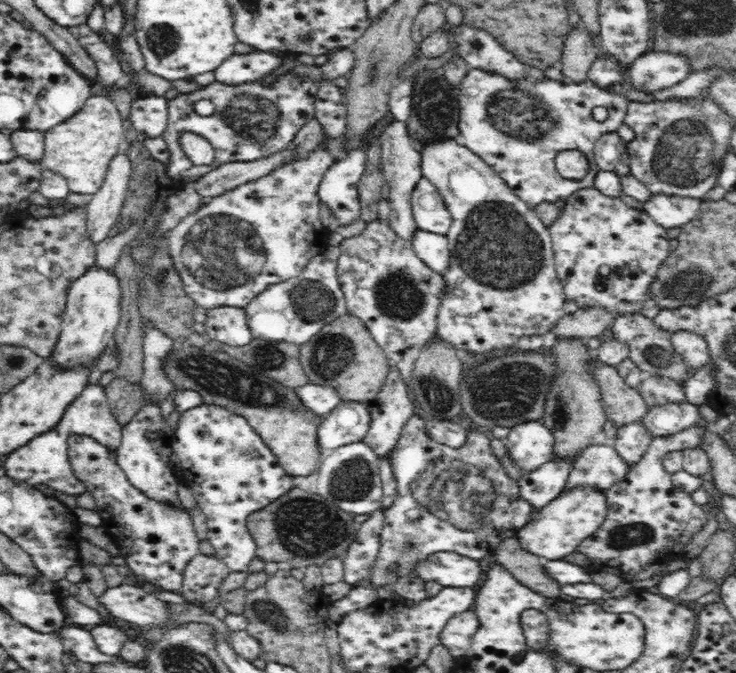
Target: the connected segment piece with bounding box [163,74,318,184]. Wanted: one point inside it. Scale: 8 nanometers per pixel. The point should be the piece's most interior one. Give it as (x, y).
(249, 122)

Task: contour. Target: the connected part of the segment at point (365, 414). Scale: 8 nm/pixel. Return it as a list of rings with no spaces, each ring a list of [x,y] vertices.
[[[344,401],[321,424],[319,442],[326,451],[363,442],[373,418],[366,401]]]

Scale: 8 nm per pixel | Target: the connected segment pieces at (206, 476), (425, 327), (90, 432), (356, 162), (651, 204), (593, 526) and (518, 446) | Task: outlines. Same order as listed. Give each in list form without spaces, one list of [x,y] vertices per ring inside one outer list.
[[[204,403],[181,411],[171,449],[182,468],[184,478],[180,480],[186,480],[187,487],[194,492],[197,506],[206,515],[208,540],[216,550],[215,556],[222,559],[233,572],[248,570],[252,560],[258,556],[258,545],[250,534],[247,518],[291,490],[293,478],[284,471],[279,458],[253,429],[253,426],[250,426],[247,418],[215,404]]]
[[[386,220],[367,223],[361,235],[344,239],[339,248],[337,270],[348,313],[359,316],[366,323],[374,340],[385,350],[391,364],[407,382],[422,344],[428,336],[436,333],[438,304],[444,291],[444,279],[416,256],[413,243],[398,237]]]
[[[88,385],[81,397],[69,406],[62,420],[52,430],[35,436],[24,446],[20,446],[6,455],[3,464],[7,469],[6,475],[30,485],[44,483],[52,489],[68,495],[81,495],[85,492],[85,486],[75,478],[72,471],[69,460],[70,438],[72,436],[90,437],[116,451],[122,444],[122,429],[123,424],[110,410],[109,399],[103,387]]]
[[[354,148],[343,160],[324,170],[316,190],[321,206],[336,217],[338,226],[352,226],[360,220],[359,182],[364,172],[366,155]]]
[[[654,195],[646,204],[648,213],[664,228],[680,228],[694,220],[701,207],[701,199]]]
[[[572,490],[570,494],[557,497],[553,502],[540,509],[540,512],[517,534],[519,548],[546,558],[546,560],[564,560],[574,554],[582,542],[590,539],[604,522],[607,514],[605,494],[595,494],[588,490]]]
[[[540,420],[511,427],[505,442],[508,454],[525,473],[537,470],[556,456],[553,430]]]

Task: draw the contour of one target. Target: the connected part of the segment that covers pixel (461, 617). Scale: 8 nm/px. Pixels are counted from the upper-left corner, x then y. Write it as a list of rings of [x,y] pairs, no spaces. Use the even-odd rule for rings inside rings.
[[[474,609],[458,614],[442,631],[441,643],[455,656],[466,656],[471,640],[480,628],[480,619]]]

